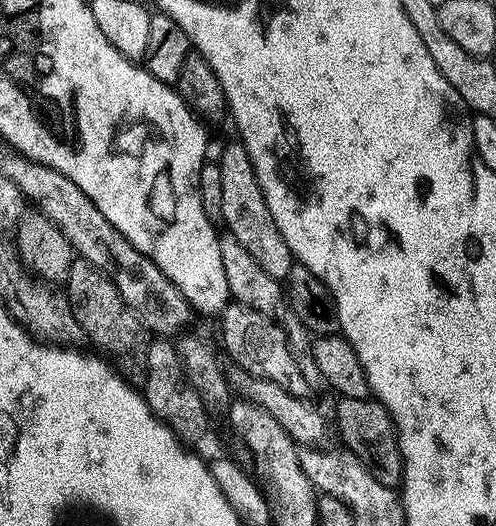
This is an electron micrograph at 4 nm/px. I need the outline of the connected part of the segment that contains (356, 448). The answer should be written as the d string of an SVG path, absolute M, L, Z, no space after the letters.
M372 396L355 398L341 397L337 405L337 433L341 436L340 444L367 467L367 471L383 487L397 489L401 483L401 452L397 442L397 431L389 412L381 406L380 401Z

